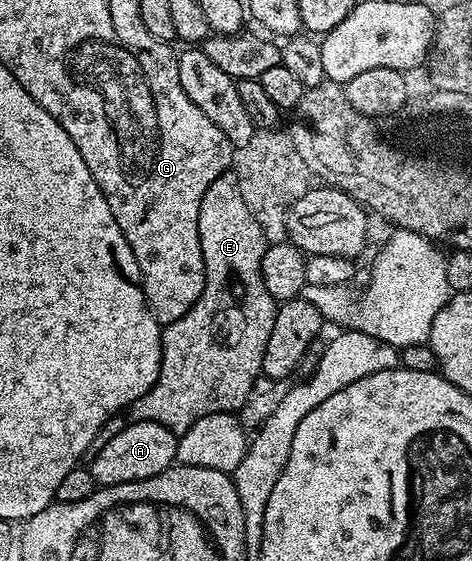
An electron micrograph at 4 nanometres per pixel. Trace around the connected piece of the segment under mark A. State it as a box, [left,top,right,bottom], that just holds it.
[87,421,178,487]

